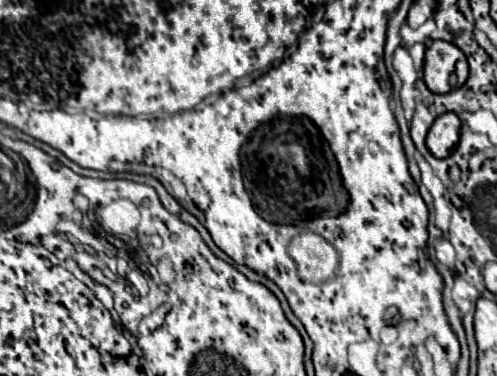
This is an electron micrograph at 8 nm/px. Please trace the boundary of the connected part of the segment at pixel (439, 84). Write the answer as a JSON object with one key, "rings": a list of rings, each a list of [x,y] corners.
{"rings":[[[432,40],[426,48],[424,82],[436,94],[450,92],[450,74],[458,76],[458,84],[468,78],[468,62],[464,52],[444,40]]]}

